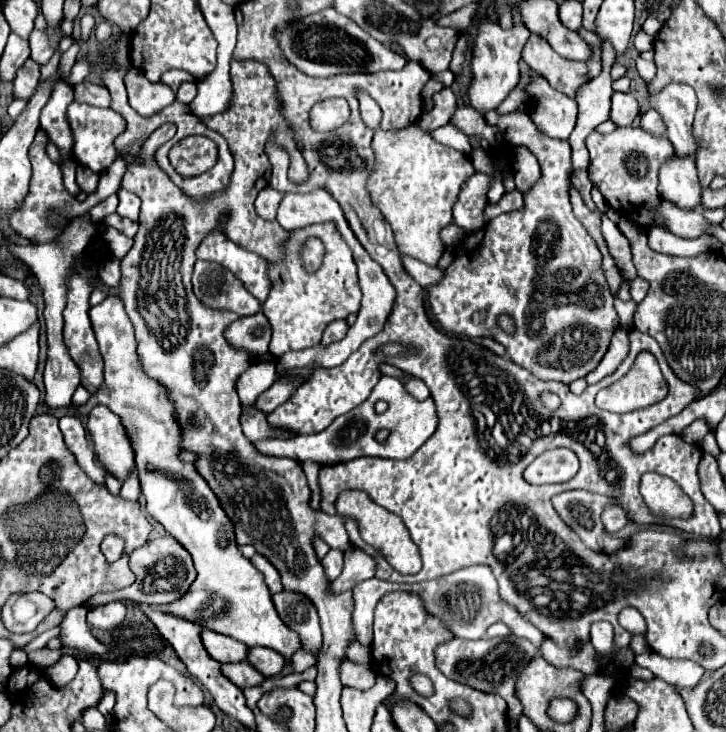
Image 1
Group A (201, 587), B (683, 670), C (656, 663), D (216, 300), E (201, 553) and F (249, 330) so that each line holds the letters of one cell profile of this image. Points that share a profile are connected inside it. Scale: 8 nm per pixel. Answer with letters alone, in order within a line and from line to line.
A E
B C
D
F

